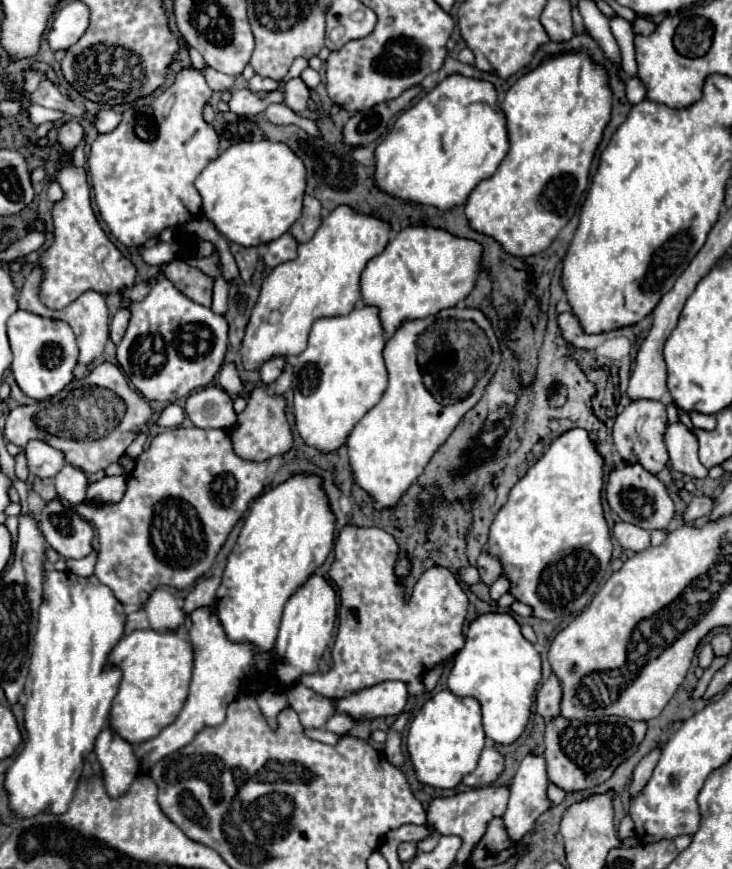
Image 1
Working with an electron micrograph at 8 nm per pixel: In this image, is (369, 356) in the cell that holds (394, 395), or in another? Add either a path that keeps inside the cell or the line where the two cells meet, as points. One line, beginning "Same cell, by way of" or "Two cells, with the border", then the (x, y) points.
Two cells, with the border (346, 444), (355, 426), (373, 406), (380, 402), (384, 391), (387, 389), (388, 372), (383, 350), (388, 339)

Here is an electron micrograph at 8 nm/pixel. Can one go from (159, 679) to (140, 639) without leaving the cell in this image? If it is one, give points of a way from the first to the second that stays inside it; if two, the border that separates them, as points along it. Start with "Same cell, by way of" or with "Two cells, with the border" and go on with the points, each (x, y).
Same cell, by way of (153, 667)

